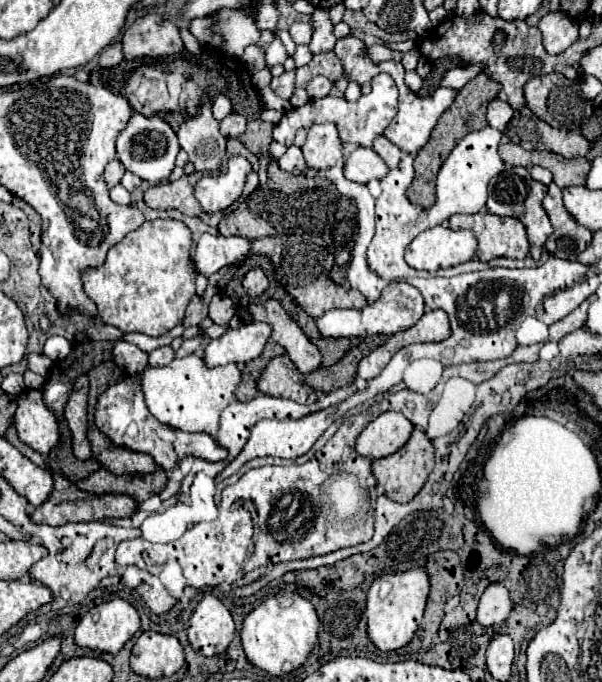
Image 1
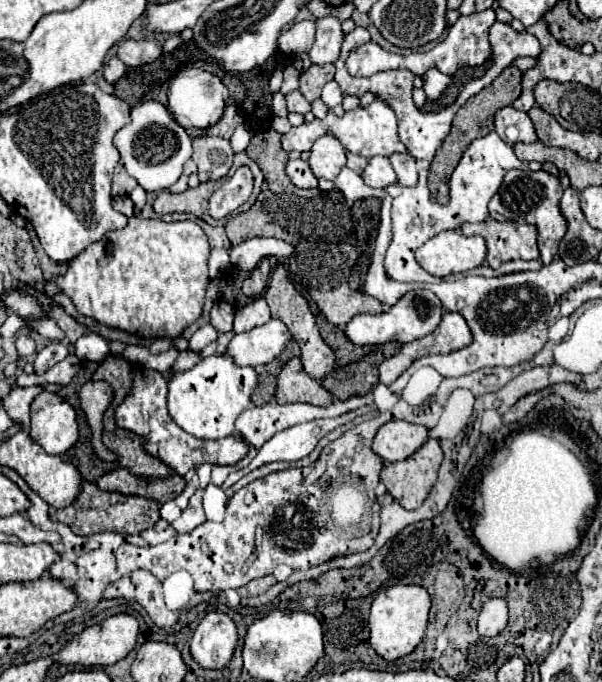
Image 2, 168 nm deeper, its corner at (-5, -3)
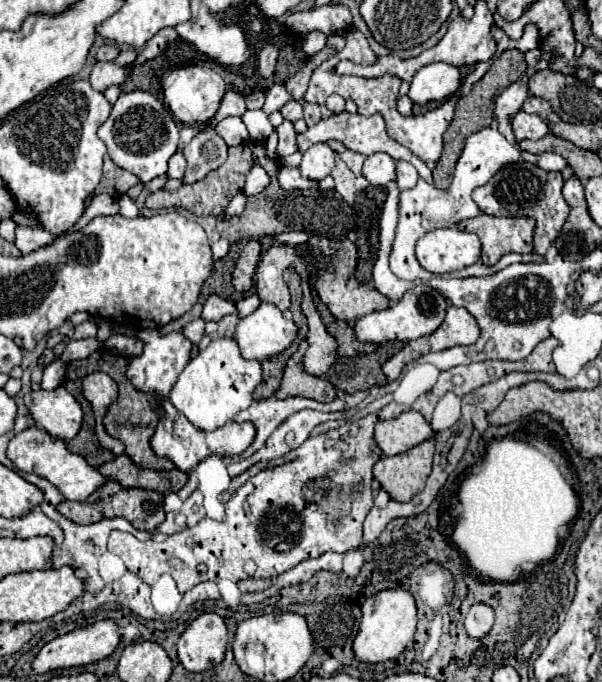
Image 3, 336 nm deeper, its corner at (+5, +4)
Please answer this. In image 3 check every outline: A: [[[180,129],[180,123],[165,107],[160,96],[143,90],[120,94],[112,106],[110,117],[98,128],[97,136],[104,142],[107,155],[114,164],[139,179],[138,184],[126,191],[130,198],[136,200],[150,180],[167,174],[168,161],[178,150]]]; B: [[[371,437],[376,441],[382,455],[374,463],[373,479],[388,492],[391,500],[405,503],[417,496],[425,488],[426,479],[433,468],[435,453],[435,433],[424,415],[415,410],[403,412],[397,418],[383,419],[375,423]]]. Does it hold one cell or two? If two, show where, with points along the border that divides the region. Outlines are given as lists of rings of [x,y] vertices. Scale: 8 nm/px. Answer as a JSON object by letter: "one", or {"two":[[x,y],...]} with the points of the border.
{"A":"one","B":{"two":[[433,438],[428,437],[405,451],[394,455],[383,455]]}}

